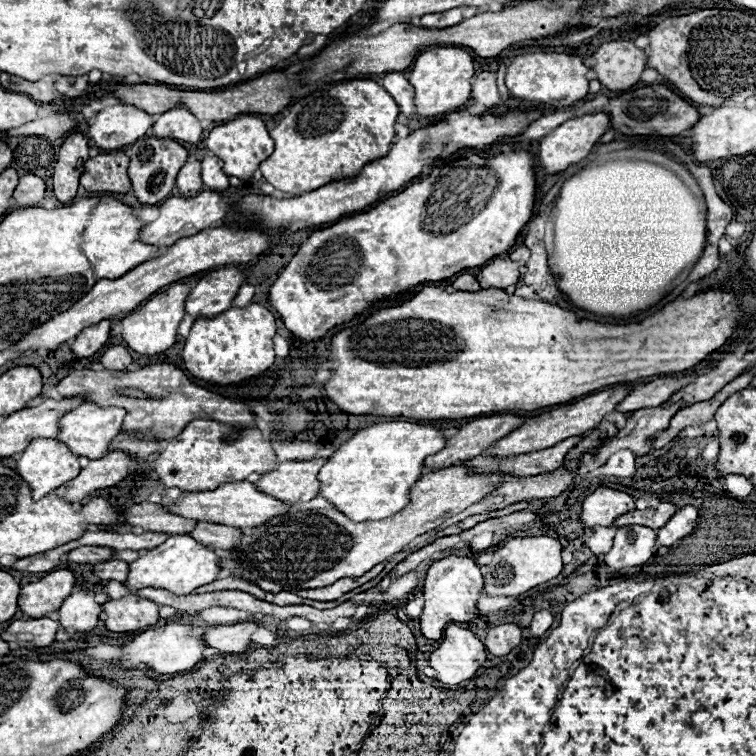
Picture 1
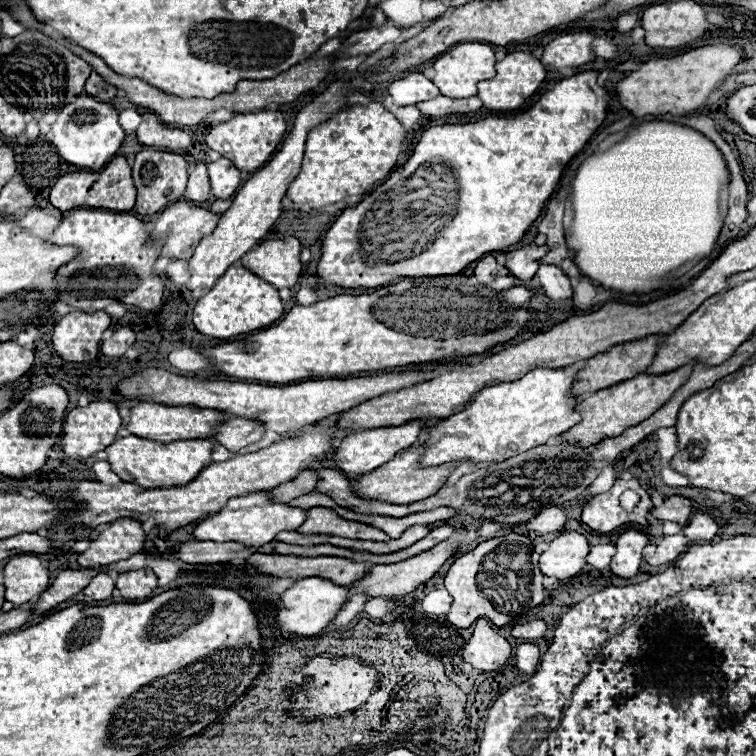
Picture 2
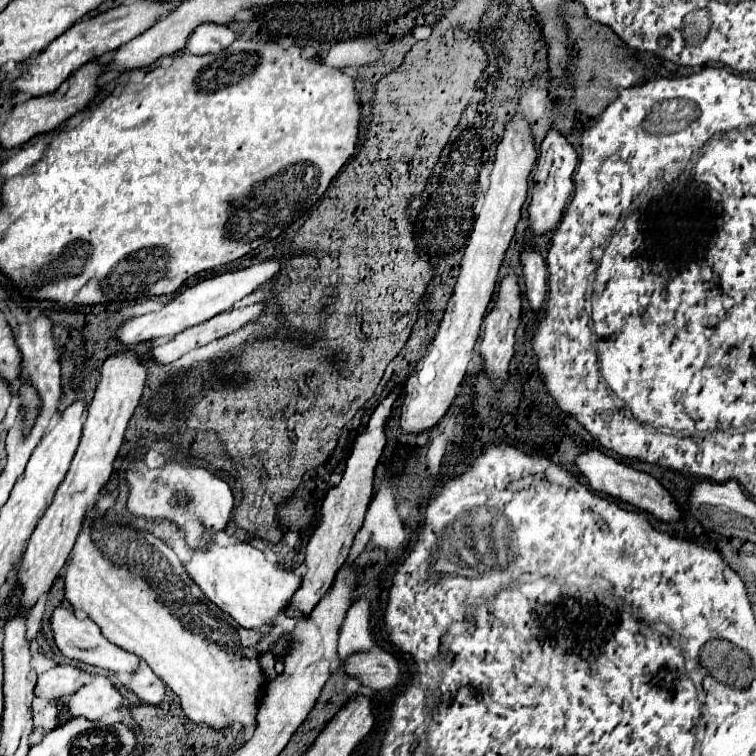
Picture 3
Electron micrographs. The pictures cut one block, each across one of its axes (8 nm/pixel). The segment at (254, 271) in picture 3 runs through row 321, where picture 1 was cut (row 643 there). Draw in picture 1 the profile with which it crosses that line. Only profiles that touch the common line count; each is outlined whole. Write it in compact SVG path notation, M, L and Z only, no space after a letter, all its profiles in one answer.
M170 622L166 626L154 626L142 632L140 636L136 636L132 642L128 642L120 658L120 664L124 668L140 668L140 664L146 664L146 668L160 674L180 674L180 672L194 670L200 662L204 662L206 652L208 646L204 642L202 632L196 632L192 624Z

